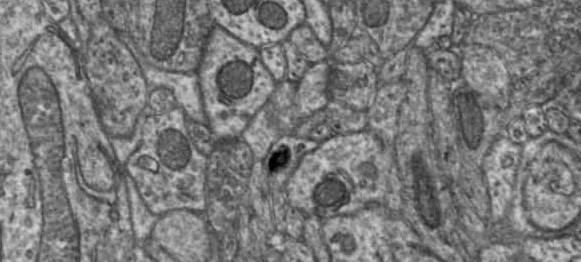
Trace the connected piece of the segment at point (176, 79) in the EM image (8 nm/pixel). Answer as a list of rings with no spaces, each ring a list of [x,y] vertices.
[[[118,32],[118,36],[138,62],[148,87],[169,89],[174,95],[177,107],[183,109],[188,119],[207,125],[197,73],[173,72],[157,68],[148,62],[128,32]]]

